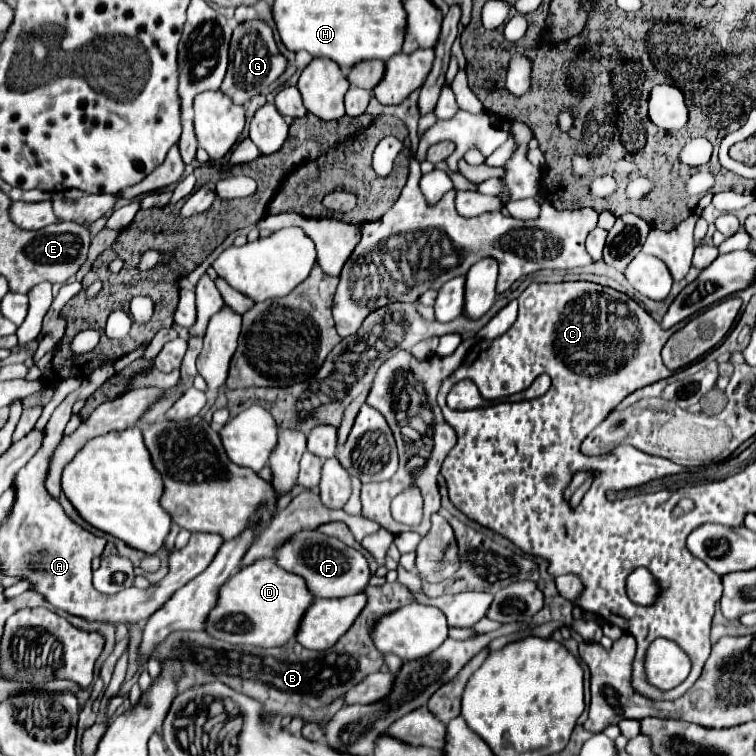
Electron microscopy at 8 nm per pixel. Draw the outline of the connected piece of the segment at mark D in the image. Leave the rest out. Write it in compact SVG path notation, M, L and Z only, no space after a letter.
M277 557L259 559L257 563L231 575L219 591L219 603L207 619L207 633L215 639L225 639L233 645L253 645L253 647L281 647L293 641L305 611L313 603L313 593L309 591L301 575L293 575L277 565Z

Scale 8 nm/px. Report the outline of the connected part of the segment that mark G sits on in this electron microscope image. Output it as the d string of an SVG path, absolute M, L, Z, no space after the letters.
M245 21L241 25L241 31L233 31L231 45L229 45L229 67L227 75L223 79L221 91L233 99L233 103L241 105L247 99L263 93L283 71L287 69L287 59L281 55L277 41L273 37L273 29L261 21Z

